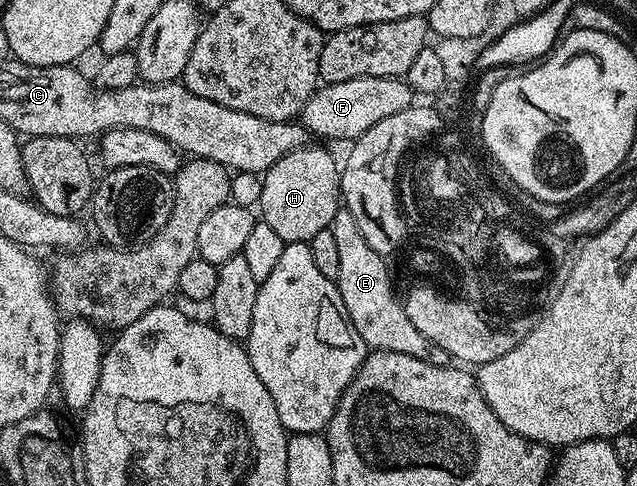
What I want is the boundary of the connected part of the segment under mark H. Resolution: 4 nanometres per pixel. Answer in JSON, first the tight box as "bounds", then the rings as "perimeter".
{"bounds":[258,144,342,244],"perimeter":[[[307,144],[296,152],[288,152],[288,156],[276,160],[276,164],[272,164],[272,168],[261,175],[260,182],[262,182],[262,195],[259,196],[258,202],[262,205],[261,221],[266,222],[268,228],[273,228],[282,242],[309,244],[312,236],[316,236],[316,232],[329,230],[330,223],[340,209],[342,176],[339,159],[334,159],[328,151],[320,150],[313,144]]]}

